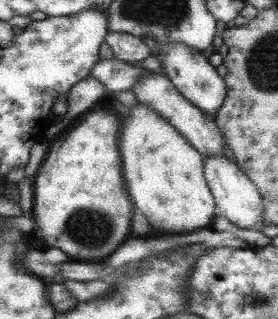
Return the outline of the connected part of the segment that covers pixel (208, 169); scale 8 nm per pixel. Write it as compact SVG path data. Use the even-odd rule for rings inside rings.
M207 155L203 157L203 176L210 193L214 198L217 213L223 215L236 229L253 228L260 221L262 202L255 185L243 174L236 163L223 155Z

